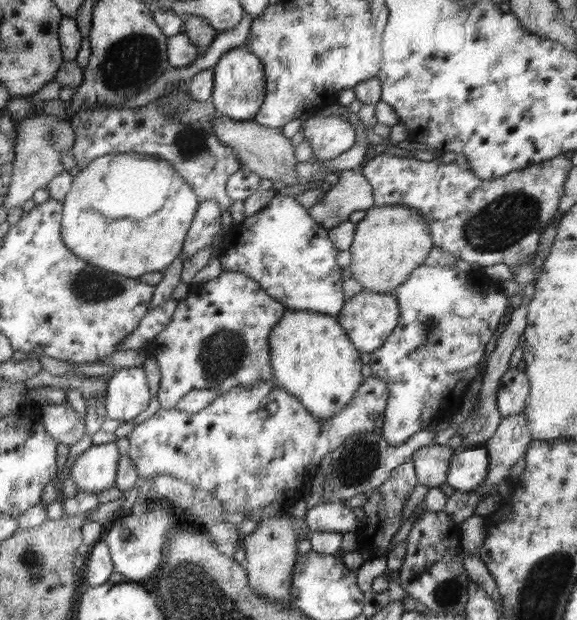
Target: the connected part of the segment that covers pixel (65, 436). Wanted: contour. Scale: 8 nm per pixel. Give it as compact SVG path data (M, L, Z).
M69 403L43 405L41 409L41 422L59 446L69 448L87 433L84 420Z

